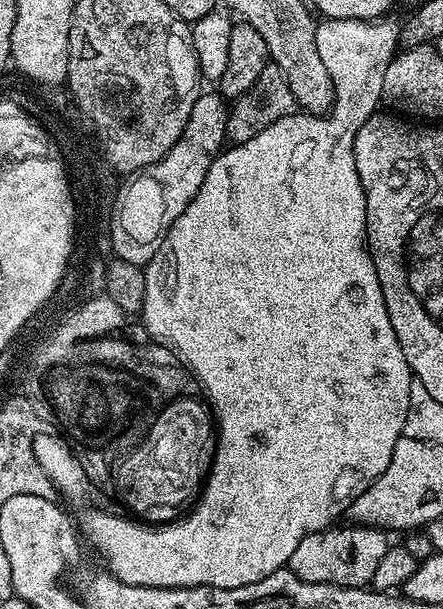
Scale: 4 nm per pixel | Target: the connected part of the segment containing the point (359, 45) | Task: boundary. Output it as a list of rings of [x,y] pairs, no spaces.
[[[322,19],[317,22],[317,50],[328,69],[336,94],[332,112],[311,116],[305,111],[295,111],[284,119],[276,119],[276,123],[260,131],[260,135],[252,135],[252,139],[244,143],[223,148],[208,167],[208,175],[200,191],[196,191],[192,203],[188,203],[180,219],[176,219],[174,226],[166,232],[162,246],[154,252],[150,264],[145,266],[146,286],[140,320],[146,324],[146,333],[151,337],[147,338],[173,351],[192,374],[193,380],[195,377],[202,384],[209,412],[216,422],[216,444],[204,488],[196,504],[185,515],[165,523],[147,523],[129,516],[117,517],[102,509],[86,509],[82,514],[77,514],[76,521],[81,532],[94,540],[95,547],[106,560],[103,561],[105,568],[124,583],[173,589],[197,585],[231,589],[244,587],[248,583],[260,583],[260,579],[272,575],[277,569],[289,566],[292,551],[296,551],[300,539],[309,533],[331,528],[339,520],[337,517],[347,512],[352,498],[359,497],[385,471],[392,459],[392,451],[396,451],[396,443],[404,431],[404,419],[408,419],[412,374],[408,359],[404,359],[404,351],[398,349],[396,335],[390,331],[388,311],[382,304],[380,279],[374,277],[376,267],[370,258],[370,248],[366,246],[366,196],[354,158],[356,131],[360,131],[362,124],[373,113],[379,112],[383,104],[384,75],[391,72],[394,52],[400,49],[400,25],[386,20],[390,19]]]

